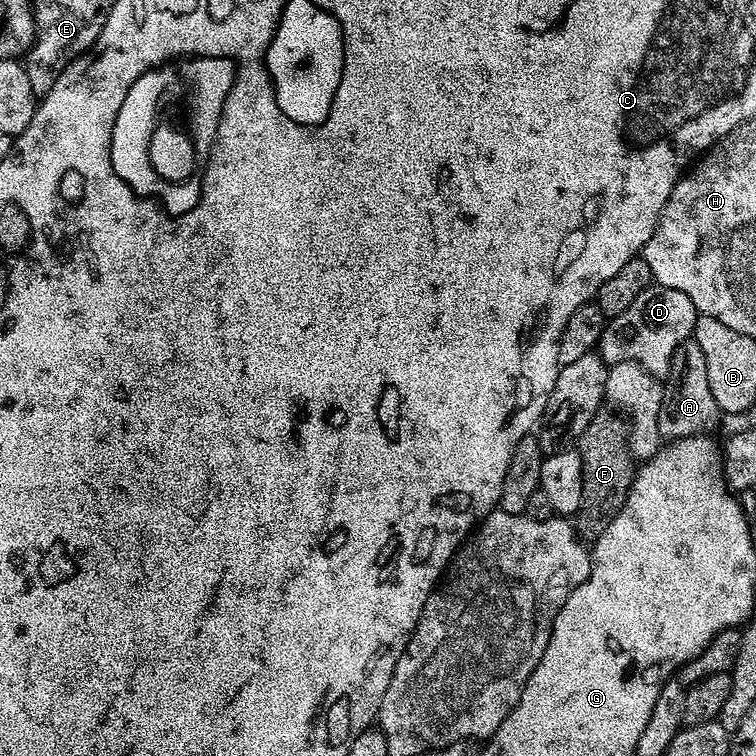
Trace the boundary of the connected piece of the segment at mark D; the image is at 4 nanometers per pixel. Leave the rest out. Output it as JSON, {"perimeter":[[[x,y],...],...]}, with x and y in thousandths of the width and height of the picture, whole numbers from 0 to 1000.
{"perimeter":[[[872,378],[856,381],[849,384],[849,389],[844,389],[844,394],[839,394],[829,410],[823,410],[823,415],[808,419],[800,427],[799,439],[794,443],[791,468],[806,484],[837,476],[861,497],[882,499],[892,463],[897,463],[899,454],[915,444],[922,417],[918,399],[913,399],[913,394],[902,389],[902,384]]]}

